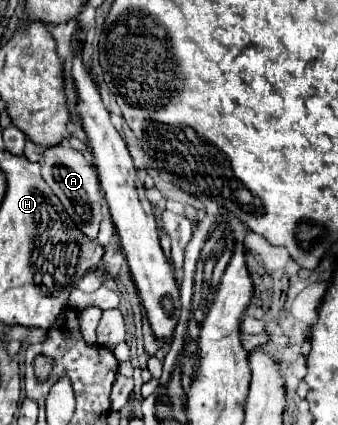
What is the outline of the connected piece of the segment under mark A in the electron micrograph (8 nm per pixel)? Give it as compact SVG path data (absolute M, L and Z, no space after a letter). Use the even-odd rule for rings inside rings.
M26 140L24 156L30 162L38 162L42 166L42 178L52 188L56 198L62 202L64 212L72 218L76 228L88 236L90 240L96 240L98 226L102 222L102 194L98 186L98 176L92 166L88 166L88 160L78 150L70 148L68 144L58 144L52 148L42 148L30 140Z

